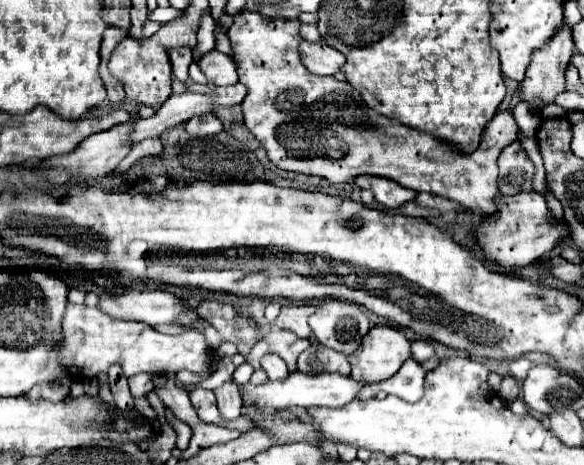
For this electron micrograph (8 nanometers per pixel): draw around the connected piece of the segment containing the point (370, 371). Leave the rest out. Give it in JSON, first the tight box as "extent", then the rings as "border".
{"extent":[348,326,410,384],"border":[[[374,326],[362,338],[356,352],[348,356],[352,364],[352,378],[364,380],[366,384],[382,382],[398,372],[404,360],[410,358],[410,342],[406,336],[388,326]]]}

